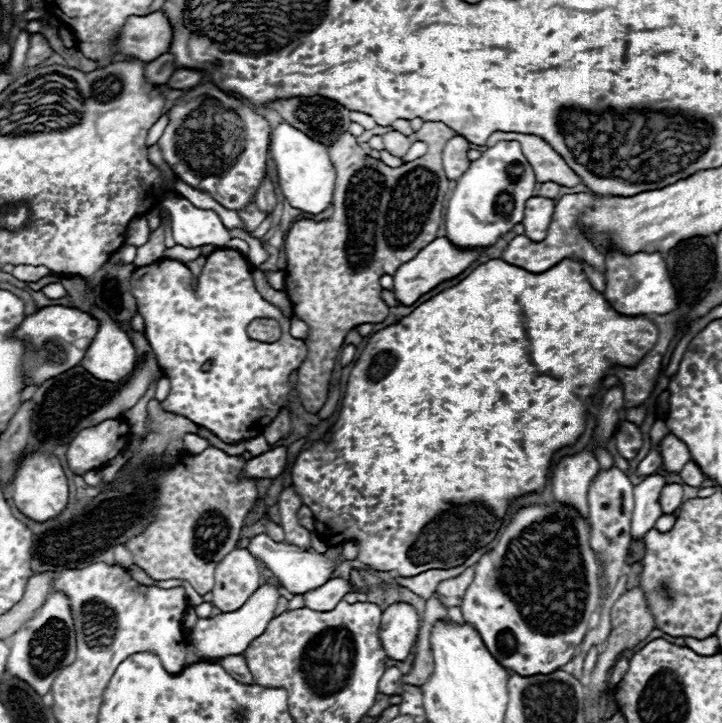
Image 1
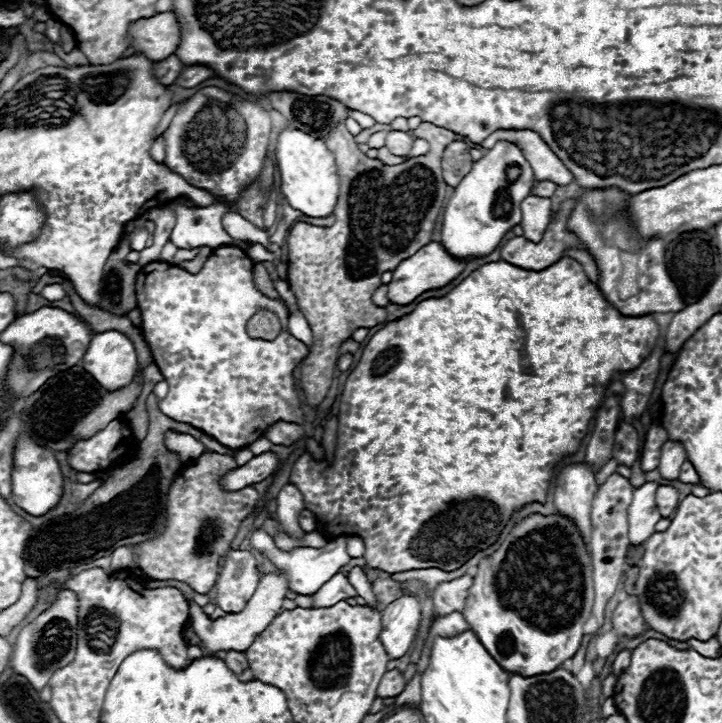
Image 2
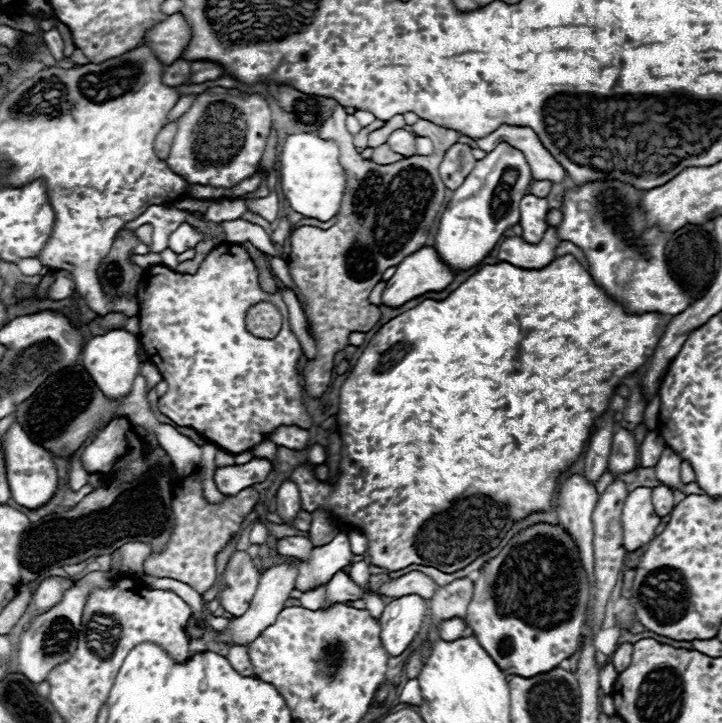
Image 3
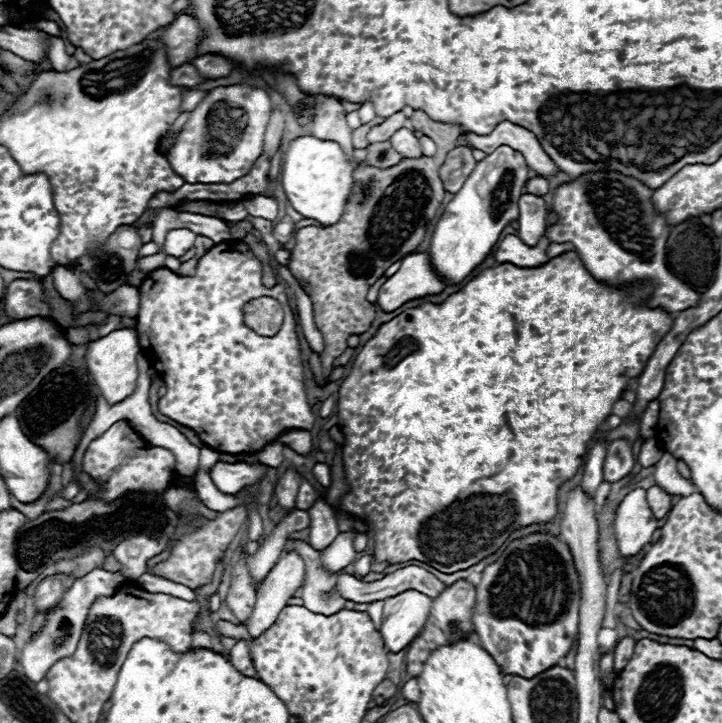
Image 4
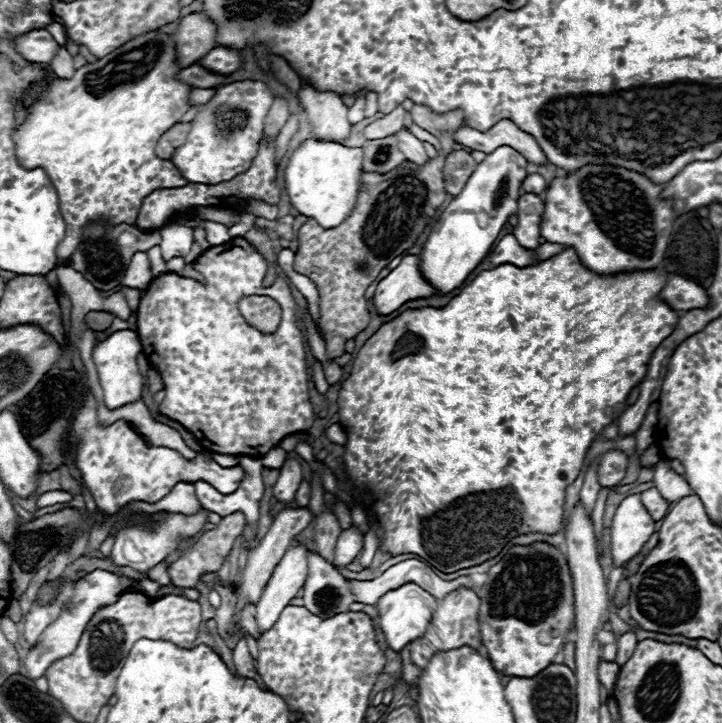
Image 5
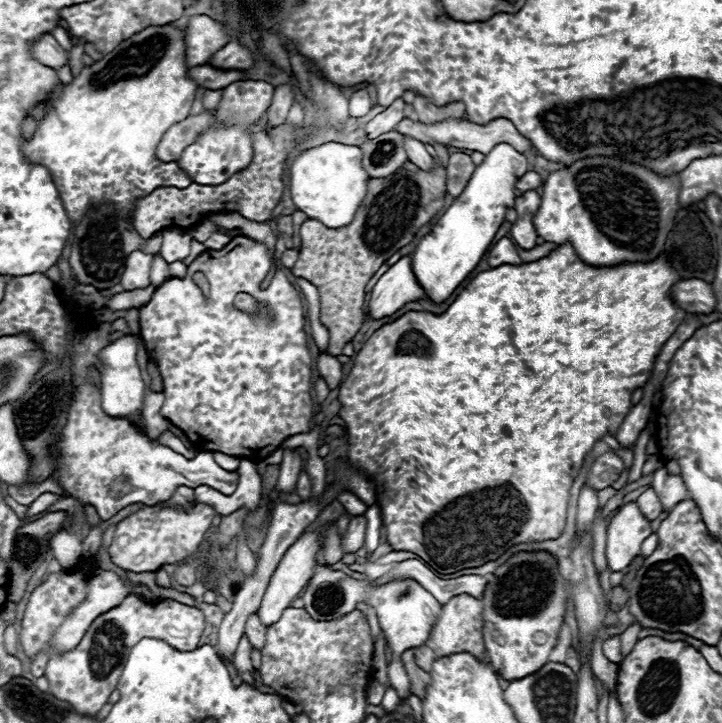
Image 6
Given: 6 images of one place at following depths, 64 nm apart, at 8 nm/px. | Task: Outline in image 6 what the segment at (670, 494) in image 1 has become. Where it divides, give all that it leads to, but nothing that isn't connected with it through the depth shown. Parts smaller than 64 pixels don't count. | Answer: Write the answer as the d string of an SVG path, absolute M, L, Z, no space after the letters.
M648 488L644 494L640 494L636 504L638 504L638 510L642 512L642 516L646 520L656 520L662 514L662 504L660 504L660 500L652 488Z

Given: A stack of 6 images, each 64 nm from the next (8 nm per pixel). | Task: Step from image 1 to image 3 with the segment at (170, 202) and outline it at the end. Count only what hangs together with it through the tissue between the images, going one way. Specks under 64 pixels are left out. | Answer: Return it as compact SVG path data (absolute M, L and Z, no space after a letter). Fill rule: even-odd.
M224 198L224 202L212 202L212 206L204 214L204 218L212 220L212 222L224 222L224 220L242 218L244 212L246 212L246 206L240 198L236 198L236 200L226 200ZM182 224L180 228L176 228L176 230L170 234L170 238L168 238L168 248L170 248L172 252L176 252L176 254L182 254L182 252L186 252L188 248L194 248L194 246L198 244L198 240L204 240L204 238L214 240L214 244L224 242L224 240L216 240L216 238L212 238L212 236L202 236L202 234L196 232L190 224Z

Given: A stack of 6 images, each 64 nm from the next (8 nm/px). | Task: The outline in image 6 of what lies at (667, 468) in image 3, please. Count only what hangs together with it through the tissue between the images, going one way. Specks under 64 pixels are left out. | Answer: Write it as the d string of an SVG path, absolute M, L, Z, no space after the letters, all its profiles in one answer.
M660 468L652 474L652 490L656 490L664 512L670 512L678 502L688 498L686 486L680 476L670 476L666 468Z

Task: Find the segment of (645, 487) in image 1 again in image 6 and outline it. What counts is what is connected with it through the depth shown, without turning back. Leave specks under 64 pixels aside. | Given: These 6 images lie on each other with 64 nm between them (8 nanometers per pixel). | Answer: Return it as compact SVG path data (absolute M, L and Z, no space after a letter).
M636 502L624 504L606 530L606 562L612 572L624 570L640 556L642 542L652 534L650 522L640 514Z

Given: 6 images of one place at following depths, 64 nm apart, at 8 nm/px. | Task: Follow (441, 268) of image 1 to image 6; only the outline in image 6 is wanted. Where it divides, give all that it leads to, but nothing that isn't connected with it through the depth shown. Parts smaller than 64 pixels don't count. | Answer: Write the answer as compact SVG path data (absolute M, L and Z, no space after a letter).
M406 256L398 260L394 266L390 266L388 272L384 272L372 288L368 300L368 316L372 320L392 316L404 304L416 302L420 298L424 298L424 290L418 286L412 274L410 256Z

